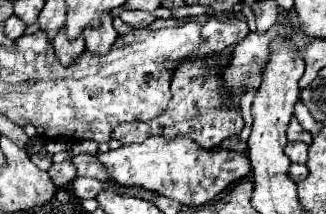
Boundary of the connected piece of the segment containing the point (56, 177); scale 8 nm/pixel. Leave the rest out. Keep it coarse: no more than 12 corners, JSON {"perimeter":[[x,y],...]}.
{"perimeter":[[69,156],[63,163],[53,163],[47,173],[57,188],[76,177]]}

